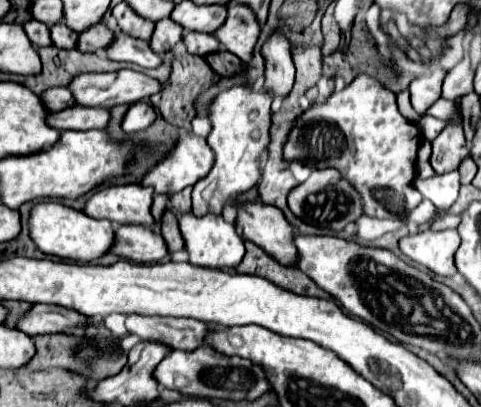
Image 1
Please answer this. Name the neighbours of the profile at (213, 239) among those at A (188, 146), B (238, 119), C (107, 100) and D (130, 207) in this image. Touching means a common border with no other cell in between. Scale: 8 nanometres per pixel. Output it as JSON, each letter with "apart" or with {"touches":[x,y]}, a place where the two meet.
{"A":"apart","B":{"touches":[204,214]},"C":"apart","D":"apart"}

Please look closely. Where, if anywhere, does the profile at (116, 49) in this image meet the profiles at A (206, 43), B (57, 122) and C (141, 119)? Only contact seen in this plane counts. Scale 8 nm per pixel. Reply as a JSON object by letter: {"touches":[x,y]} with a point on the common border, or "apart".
{"A":"apart","B":"apart","C":"apart"}

